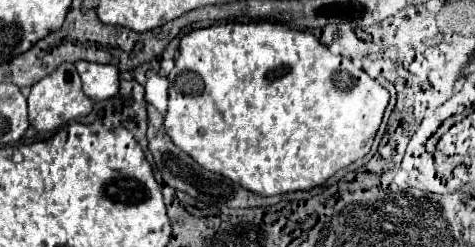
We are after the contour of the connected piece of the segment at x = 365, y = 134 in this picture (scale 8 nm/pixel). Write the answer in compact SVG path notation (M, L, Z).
M228 22L228 24L214 24L214 26L200 28L200 30L186 34L180 40L180 56L172 72L168 74L168 80L170 80L170 102L168 102L168 110L164 118L164 128L170 140L182 152L192 156L202 168L222 174L230 178L232 182L242 184L242 188L260 196L276 196L276 194L286 194L286 192L296 192L296 190L312 190L324 184L338 170L350 166L354 160L364 158L370 152L372 140L378 132L378 126L382 122L384 110L390 100L388 90L380 82L370 78L362 68L354 66L352 60L344 56L334 56L314 34L292 30L288 26L280 26L272 22L250 22L250 24Z

